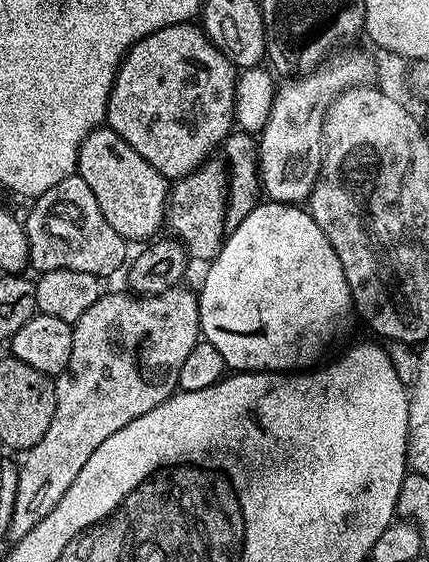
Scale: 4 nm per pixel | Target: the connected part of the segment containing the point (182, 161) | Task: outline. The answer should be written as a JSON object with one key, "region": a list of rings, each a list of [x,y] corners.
{"region":[[[195,23],[153,31],[123,56],[107,104],[106,124],[168,179],[198,169],[236,128],[237,67]]]}

